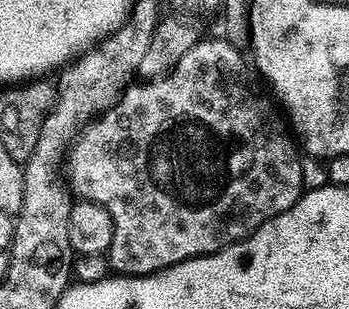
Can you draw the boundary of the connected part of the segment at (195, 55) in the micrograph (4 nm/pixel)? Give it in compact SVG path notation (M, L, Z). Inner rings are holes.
M225 38L199 39L198 43L192 46L192 50L188 50L188 54L184 54L184 58L180 58L180 62L176 62L176 66L165 76L160 76L157 80L131 83L109 110L84 129L71 149L68 157L68 183L71 189L81 199L98 203L111 215L114 229L108 256L118 256L118 265L113 268L115 273L124 276L147 276L161 268L218 252L237 240L243 240L251 232L255 232L265 220L288 210L302 196L303 157L300 155L299 145L288 131L275 101L269 95L261 96L250 85L250 80L246 77L247 57L245 60L238 52L241 51Z

